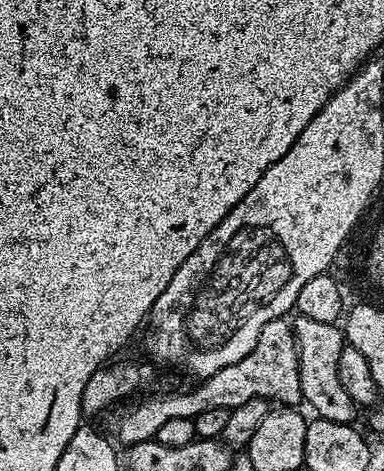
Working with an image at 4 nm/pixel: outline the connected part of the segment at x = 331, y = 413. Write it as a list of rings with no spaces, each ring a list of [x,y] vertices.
[[[295,316],[292,321],[294,342],[298,348],[300,367],[300,391],[303,402],[311,405],[317,416],[332,423],[351,424],[355,419],[356,406],[352,395],[344,391],[340,383],[340,351],[347,345],[343,330],[335,323],[320,323],[317,319]]]

